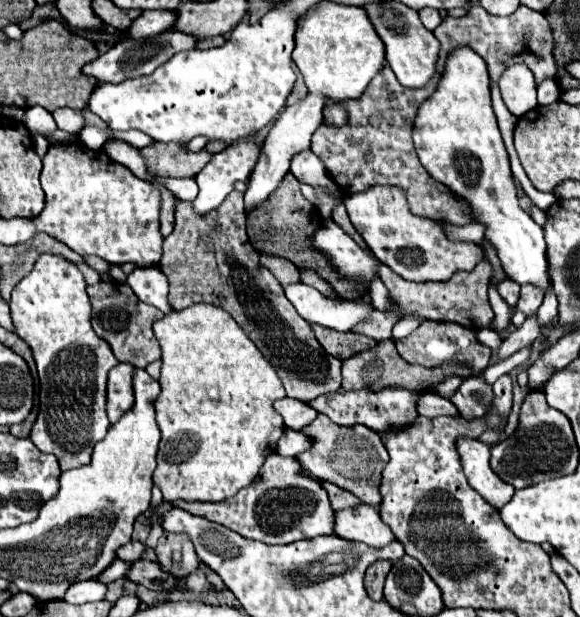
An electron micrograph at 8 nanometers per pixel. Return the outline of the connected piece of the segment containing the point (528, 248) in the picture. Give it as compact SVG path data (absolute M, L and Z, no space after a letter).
M458 47L450 57L446 59L444 73L438 81L436 91L430 99L426 99L414 117L414 147L416 153L426 167L426 171L440 183L448 185L454 193L462 195L474 211L474 217L478 223L486 225L484 237L496 247L498 257L502 261L502 267L506 269L508 279L512 279L518 285L534 285L540 287L542 293L552 289L550 277L548 277L548 261L546 261L546 241L542 237L542 227L518 205L516 199L516 185L510 171L508 151L504 147L504 141L500 137L500 129L496 123L496 115L492 111L490 101L490 77L486 73L486 63L478 53L474 53L470 47Z

